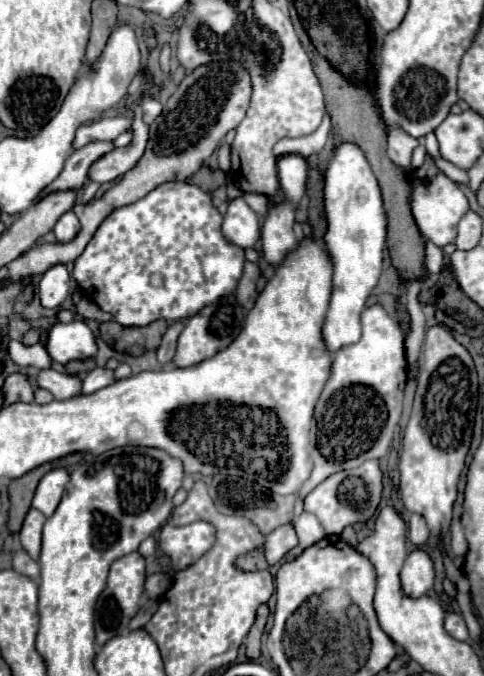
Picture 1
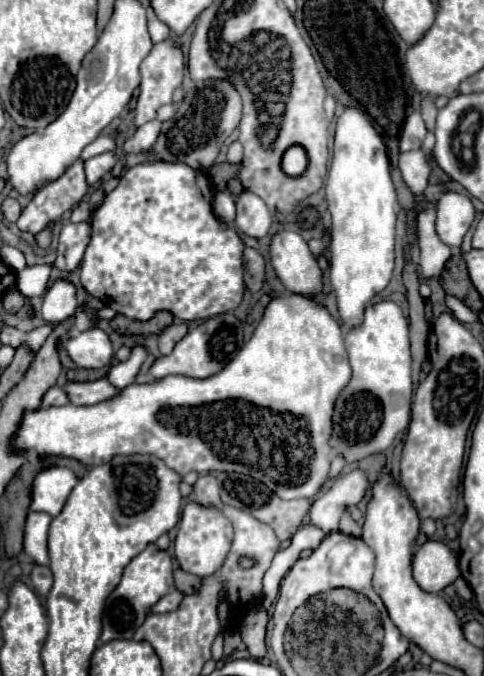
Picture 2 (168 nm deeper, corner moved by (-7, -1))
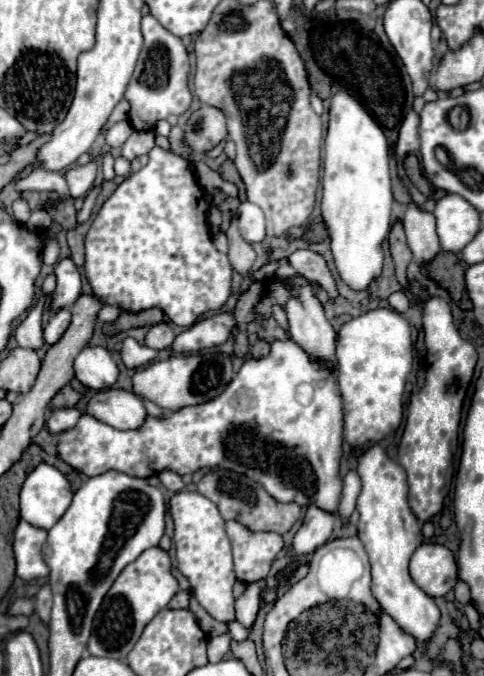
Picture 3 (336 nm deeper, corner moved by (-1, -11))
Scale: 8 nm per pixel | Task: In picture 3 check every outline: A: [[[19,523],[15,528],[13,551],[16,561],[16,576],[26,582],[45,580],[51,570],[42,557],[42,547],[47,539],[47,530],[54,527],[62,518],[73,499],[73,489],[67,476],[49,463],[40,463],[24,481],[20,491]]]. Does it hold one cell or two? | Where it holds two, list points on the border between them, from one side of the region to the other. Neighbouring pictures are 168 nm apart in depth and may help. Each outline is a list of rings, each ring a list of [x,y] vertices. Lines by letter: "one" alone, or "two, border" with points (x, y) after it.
A: two, border (20, 518), (34, 525), (47, 529)

